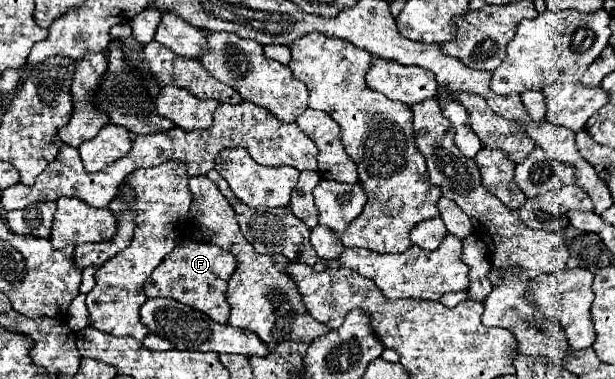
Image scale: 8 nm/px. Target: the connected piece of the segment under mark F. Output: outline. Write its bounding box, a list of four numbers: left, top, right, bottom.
[143,237,237,323]

